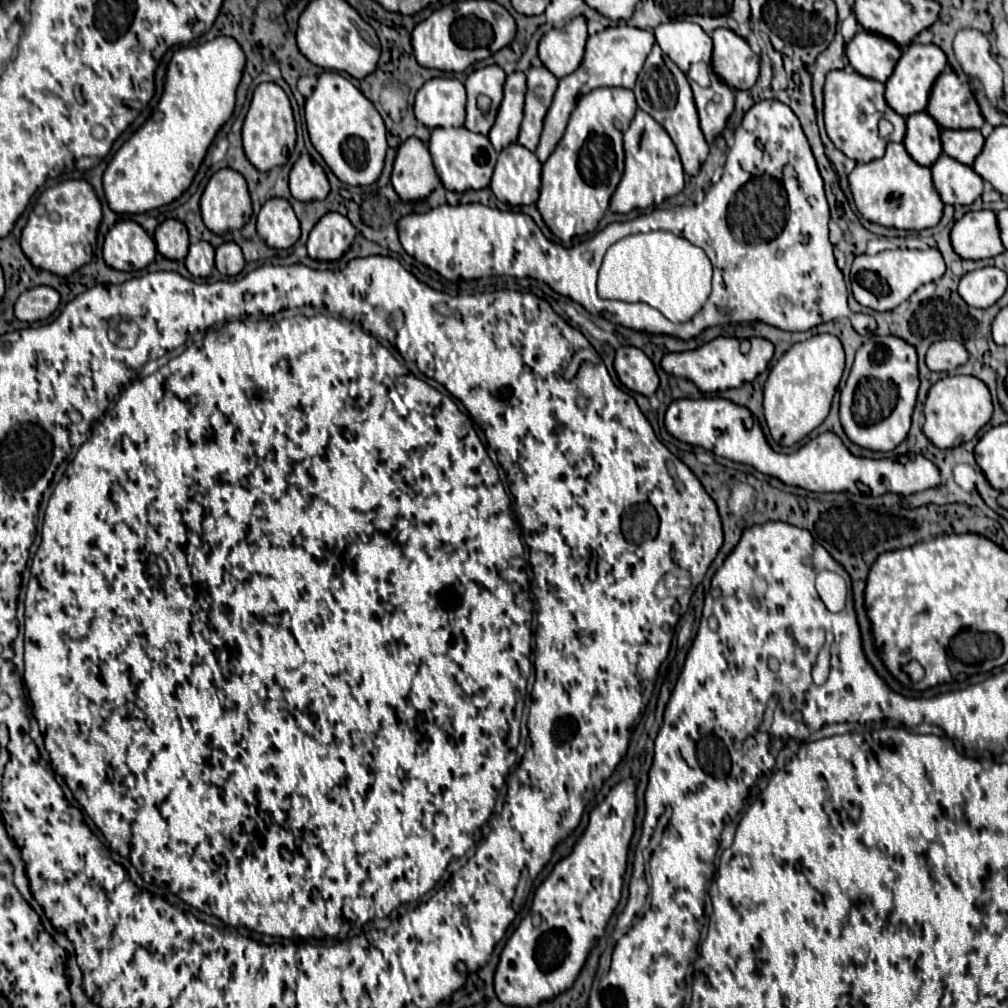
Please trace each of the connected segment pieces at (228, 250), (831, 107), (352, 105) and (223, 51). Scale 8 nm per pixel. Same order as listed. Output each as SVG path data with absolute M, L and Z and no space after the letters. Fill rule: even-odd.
M228 241L216 247L216 269L222 275L234 277L242 271L242 267L244 267L244 257L242 257L240 247L234 241Z
M845 69L833 70L826 75L824 123L832 143L844 155L862 163L878 159L880 155L884 155L888 141L904 141L904 135L906 135L906 119L886 103L884 85L876 79L864 77L856 71L845 71ZM882 117L894 125L894 131L884 139L878 135L878 121Z
M324 71L304 103L306 127L314 149L346 185L372 185L384 167L386 127L376 107L340 73Z
M216 37L202 45L174 51L164 79L160 103L144 125L116 151L104 171L104 193L116 213L144 213L178 199L192 183L208 145L232 117L236 87L246 57L232 37Z

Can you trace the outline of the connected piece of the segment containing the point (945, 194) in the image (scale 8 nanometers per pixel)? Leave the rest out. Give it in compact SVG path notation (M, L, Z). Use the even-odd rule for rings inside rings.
M942 153L930 169L944 203L970 205L982 195L984 181L972 167L964 167L964 163L956 163L956 159L948 159L948 155Z

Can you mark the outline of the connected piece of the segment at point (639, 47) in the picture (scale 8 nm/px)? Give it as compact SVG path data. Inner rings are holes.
M630 25L606 27L600 33L594 33L594 35L588 37L582 69L578 69L578 71L560 79L554 101L548 109L548 115L544 117L544 131L542 131L542 137L540 137L540 145L536 149L536 157L542 163L548 159L548 155L554 151L556 143L564 135L568 117L570 117L572 109L576 107L578 97L584 91L590 91L590 89L596 89L596 87L628 87L628 89L632 89L636 79L638 79L638 73L642 71L642 65L644 65L650 49L652 49L652 45L654 45L654 33L652 31L630 27Z

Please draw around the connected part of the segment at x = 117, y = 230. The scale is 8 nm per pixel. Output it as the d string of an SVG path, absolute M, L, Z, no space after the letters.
M118 221L104 237L102 255L108 267L138 271L156 257L156 243L136 221Z

